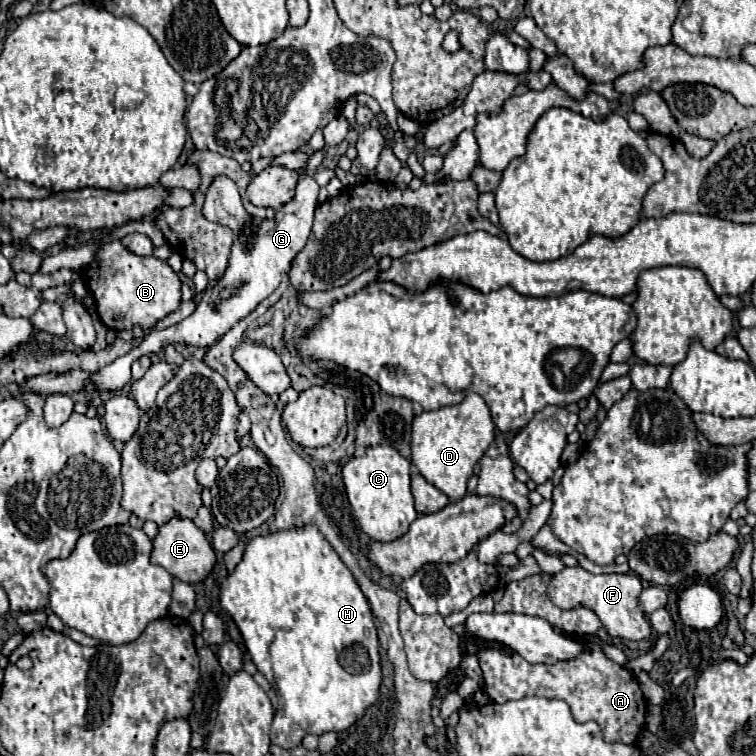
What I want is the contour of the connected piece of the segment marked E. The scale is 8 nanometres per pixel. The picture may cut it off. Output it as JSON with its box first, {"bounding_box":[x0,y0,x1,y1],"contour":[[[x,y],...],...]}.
{"bounding_box":[151,516,215,584],"contour":[[[173,516],[169,522],[159,526],[159,532],[151,542],[153,542],[151,562],[163,566],[171,576],[175,576],[187,584],[201,582],[215,564],[215,550],[207,542],[205,532],[199,526],[195,526],[195,522],[189,518]]]}

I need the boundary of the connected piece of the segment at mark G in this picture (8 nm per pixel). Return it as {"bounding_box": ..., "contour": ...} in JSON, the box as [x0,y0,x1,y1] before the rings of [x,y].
{"bounding_box":[93,172,319,390],"contour":[[[303,172],[299,176],[297,182],[297,194],[295,198],[285,204],[281,210],[275,212],[275,218],[271,220],[261,220],[261,218],[253,218],[245,212],[237,186],[225,178],[219,176],[205,198],[205,206],[203,206],[203,216],[211,222],[219,222],[221,226],[229,226],[233,230],[235,242],[231,248],[231,256],[229,256],[229,266],[225,270],[225,274],[203,292],[201,302],[197,304],[195,312],[185,318],[183,322],[161,330],[161,332],[151,332],[135,350],[131,350],[127,356],[117,358],[115,362],[111,362],[109,366],[101,368],[93,380],[95,380],[95,390],[119,390],[123,388],[129,380],[131,380],[131,364],[135,358],[139,356],[149,356],[149,354],[157,354],[165,344],[173,344],[173,342],[185,342],[191,346],[211,346],[211,342],[215,342],[215,338],[219,338],[219,334],[225,334],[235,322],[239,322],[241,318],[245,318],[249,312],[253,312],[257,308],[257,304],[261,300],[265,300],[287,276],[291,262],[295,260],[295,256],[305,248],[309,234],[311,234],[311,224],[313,224],[313,212],[317,208],[317,196],[319,196],[319,184],[315,182],[315,178],[307,172]]]}

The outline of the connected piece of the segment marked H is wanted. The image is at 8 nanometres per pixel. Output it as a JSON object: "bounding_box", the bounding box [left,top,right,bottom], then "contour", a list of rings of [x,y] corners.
{"bounding_box":[219,524,379,748],"contour":[[[315,524],[249,540],[243,560],[221,582],[219,604],[235,620],[257,670],[277,690],[279,707],[271,726],[273,744],[277,742],[283,748],[293,748],[299,746],[309,732],[319,736],[329,730],[347,730],[379,698],[379,640],[369,602],[351,570]]]}

